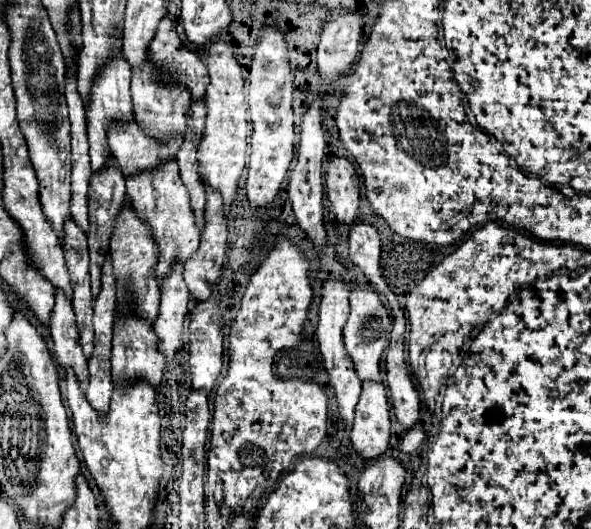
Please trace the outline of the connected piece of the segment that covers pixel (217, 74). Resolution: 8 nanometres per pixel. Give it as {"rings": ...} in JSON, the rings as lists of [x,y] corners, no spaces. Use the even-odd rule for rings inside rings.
{"rings":[[[215,41],[207,47],[207,67],[211,83],[207,87],[207,123],[205,133],[199,145],[199,171],[203,185],[209,185],[211,189],[217,189],[225,201],[225,215],[231,209],[231,203],[237,195],[237,181],[245,169],[245,155],[247,155],[247,103],[245,103],[245,91],[243,91],[243,73],[241,65],[235,59],[233,47]]]}

